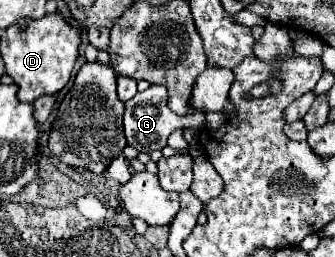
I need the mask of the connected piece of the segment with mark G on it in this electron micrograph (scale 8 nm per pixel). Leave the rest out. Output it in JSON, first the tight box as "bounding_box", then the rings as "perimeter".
{"bounding_box":[124,86,206,152],"perimeter":[[[150,86],[144,92],[138,92],[134,98],[126,102],[126,112],[124,112],[124,134],[128,140],[128,146],[134,146],[138,152],[154,152],[162,150],[166,146],[168,136],[176,128],[192,128],[198,132],[206,124],[206,114],[186,114],[178,116],[168,108],[168,98],[164,86]]]}

